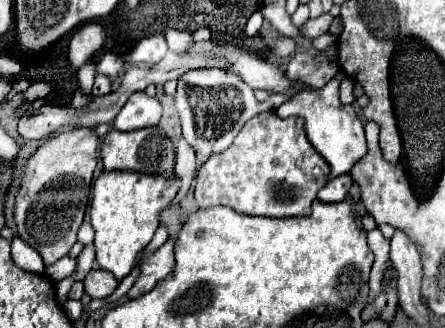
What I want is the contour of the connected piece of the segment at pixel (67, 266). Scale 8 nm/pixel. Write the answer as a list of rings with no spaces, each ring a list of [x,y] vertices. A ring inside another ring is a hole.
[[[64,256],[64,258],[60,258],[58,262],[54,262],[52,266],[46,266],[44,274],[48,274],[52,280],[58,282],[58,280],[70,276],[70,274],[74,272],[74,268],[76,268],[76,262],[74,262],[70,256]]]

